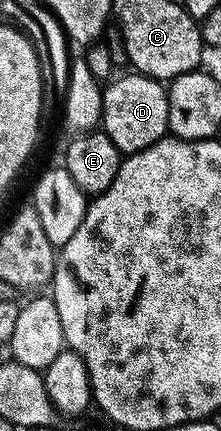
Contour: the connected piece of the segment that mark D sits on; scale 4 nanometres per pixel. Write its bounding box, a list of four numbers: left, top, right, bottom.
[102,73,169,156]

